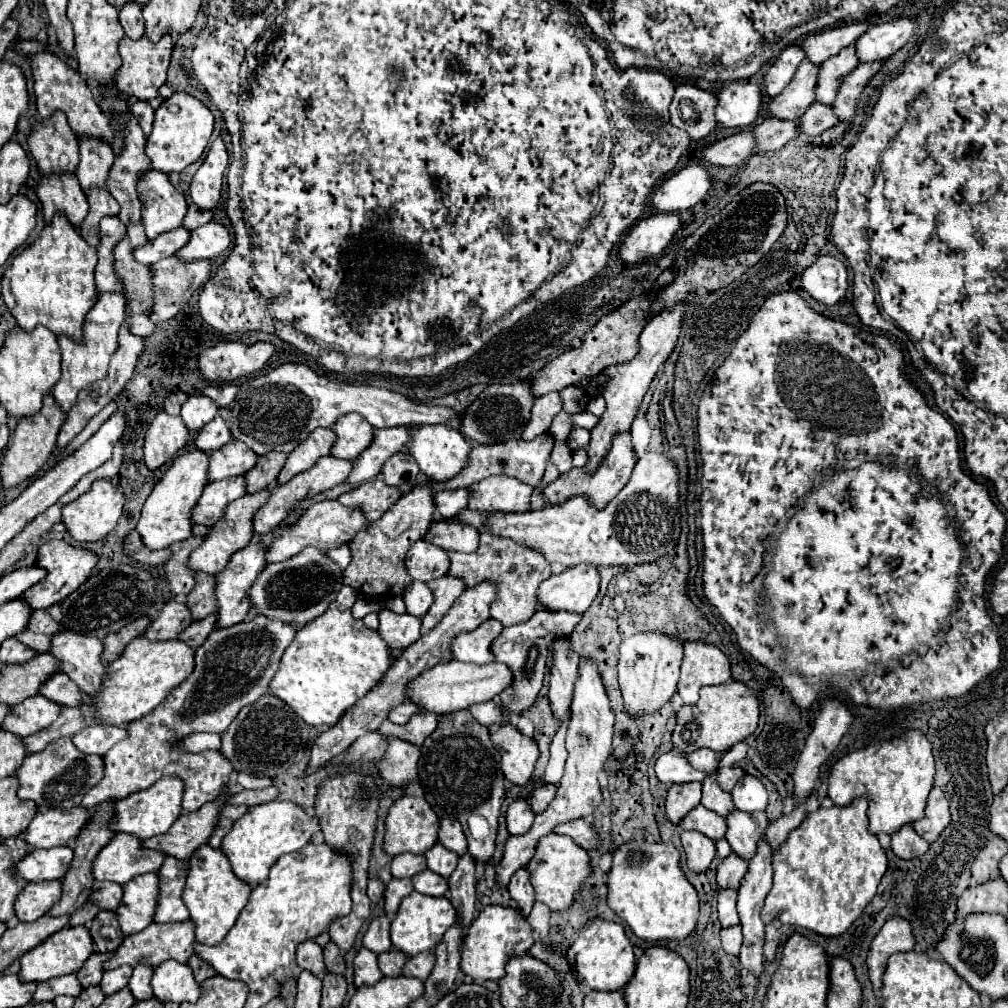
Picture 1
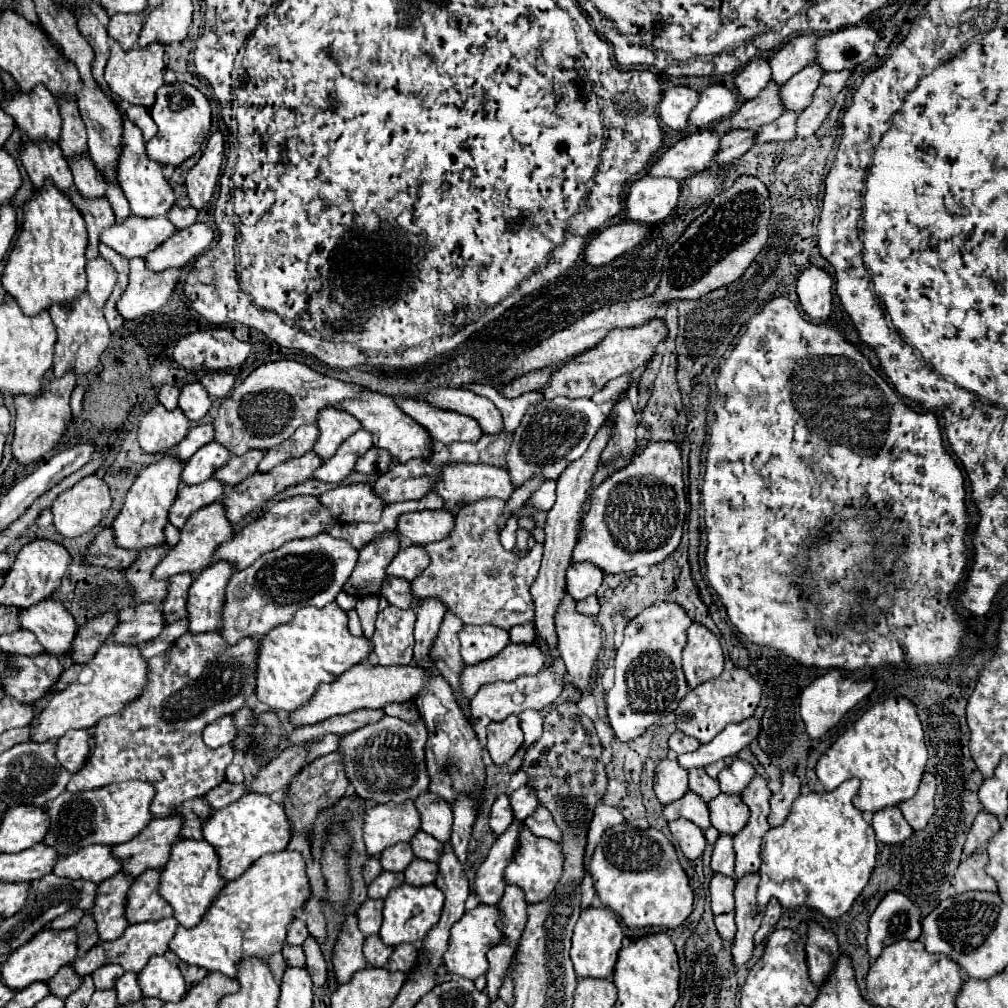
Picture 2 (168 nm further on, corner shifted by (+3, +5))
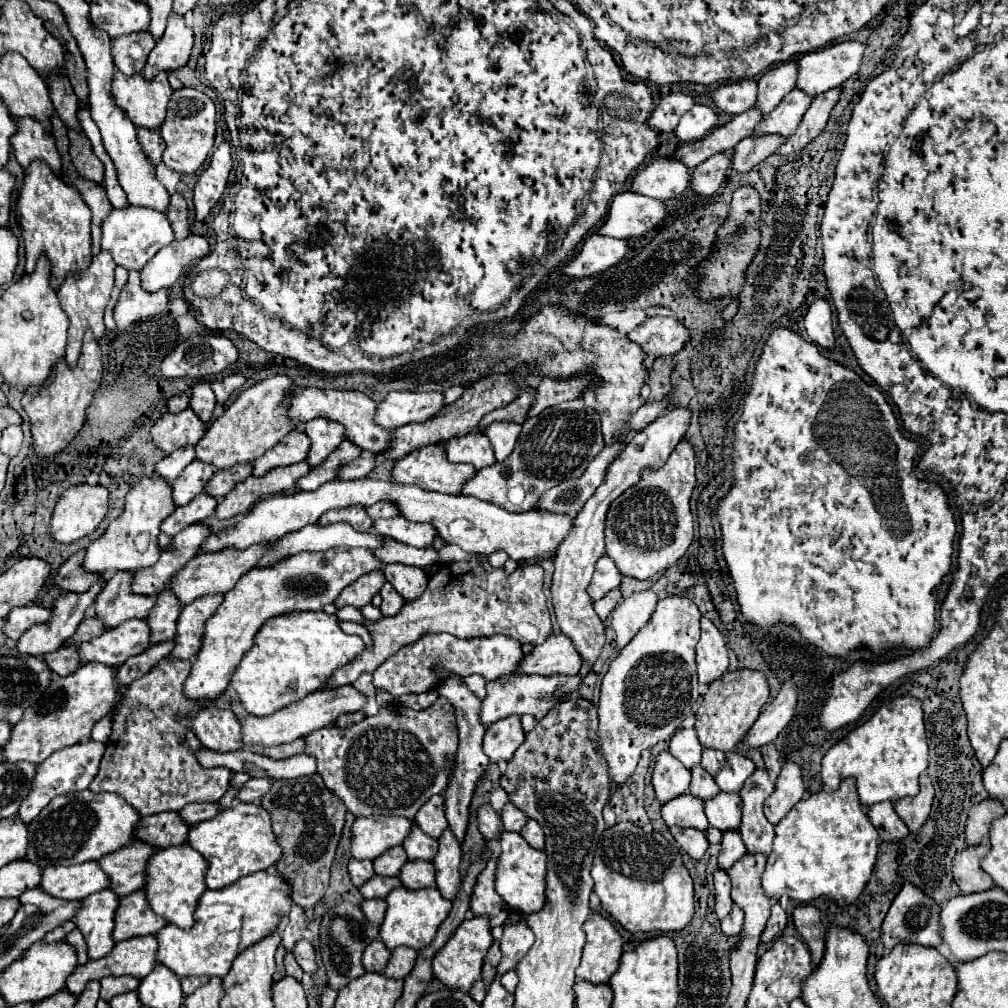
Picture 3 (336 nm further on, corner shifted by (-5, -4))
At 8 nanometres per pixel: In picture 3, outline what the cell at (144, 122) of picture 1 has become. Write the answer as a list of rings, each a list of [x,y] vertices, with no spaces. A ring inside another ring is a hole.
[[[139,127],[139,129],[137,129],[137,137],[139,137],[139,145],[141,145],[143,153],[147,155],[147,159],[149,159],[153,165],[159,165],[161,153],[163,153],[163,149],[165,149],[165,143],[163,143],[159,131],[149,131],[149,129]]]

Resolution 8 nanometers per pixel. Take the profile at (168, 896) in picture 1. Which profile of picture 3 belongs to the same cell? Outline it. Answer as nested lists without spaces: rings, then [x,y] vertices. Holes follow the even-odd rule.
[[[135,891],[119,899],[119,907],[115,911],[115,927],[113,941],[123,941],[139,935],[155,935],[167,921],[157,917],[149,907],[143,891]]]

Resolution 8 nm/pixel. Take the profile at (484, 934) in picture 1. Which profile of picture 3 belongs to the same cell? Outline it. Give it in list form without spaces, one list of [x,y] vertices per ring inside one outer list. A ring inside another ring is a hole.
[[[473,917],[469,921],[463,921],[451,935],[451,939],[435,953],[433,959],[433,977],[445,983],[447,987],[459,989],[459,991],[469,991],[473,983],[481,977],[481,967],[483,967],[483,957],[487,949],[491,947],[493,937],[489,931],[489,919],[483,917]]]

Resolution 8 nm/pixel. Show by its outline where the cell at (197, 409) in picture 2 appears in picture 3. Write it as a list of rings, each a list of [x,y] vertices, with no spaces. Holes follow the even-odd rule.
[[[207,381],[197,383],[193,387],[193,391],[191,391],[191,409],[199,415],[199,419],[203,423],[209,423],[215,405],[217,405],[217,401],[215,401],[215,395],[213,395],[211,385]]]

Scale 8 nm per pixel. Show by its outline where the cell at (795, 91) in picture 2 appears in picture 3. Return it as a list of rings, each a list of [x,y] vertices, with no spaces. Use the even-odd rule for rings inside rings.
[[[793,89],[789,91],[783,101],[779,103],[779,107],[775,107],[771,113],[767,113],[767,119],[763,119],[763,123],[759,123],[759,131],[755,131],[755,135],[751,137],[759,137],[759,135],[793,135],[795,127],[799,125],[803,111],[807,111],[807,105],[811,103],[811,97],[807,97],[803,91]]]

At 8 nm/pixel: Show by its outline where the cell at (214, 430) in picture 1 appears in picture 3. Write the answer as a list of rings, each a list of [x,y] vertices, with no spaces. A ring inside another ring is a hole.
[[[181,447],[179,451],[173,451],[171,455],[167,455],[165,459],[161,459],[159,463],[155,463],[155,473],[165,479],[165,481],[175,481],[179,477],[179,473],[191,463],[195,461],[195,447]]]

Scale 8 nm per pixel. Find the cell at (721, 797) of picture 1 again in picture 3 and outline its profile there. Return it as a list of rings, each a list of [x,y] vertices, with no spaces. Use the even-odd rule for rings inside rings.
[[[695,765],[691,769],[691,795],[699,797],[699,799],[711,799],[719,793],[719,787],[715,783],[715,779],[711,775],[707,775],[707,771],[703,771],[701,765]]]

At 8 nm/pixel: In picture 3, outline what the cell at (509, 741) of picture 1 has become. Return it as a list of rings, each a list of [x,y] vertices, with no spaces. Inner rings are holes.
[[[517,715],[505,717],[495,721],[487,727],[485,739],[483,739],[483,751],[485,755],[497,763],[501,759],[509,761],[515,753],[515,749],[525,741],[525,733],[521,729],[521,721]]]

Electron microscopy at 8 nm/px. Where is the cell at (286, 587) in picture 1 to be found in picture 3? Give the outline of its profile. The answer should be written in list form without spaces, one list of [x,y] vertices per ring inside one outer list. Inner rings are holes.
[[[331,549],[323,553],[299,553],[291,559],[283,559],[273,567],[251,569],[243,575],[235,587],[225,593],[223,603],[215,615],[205,623],[203,643],[193,661],[191,673],[183,683],[183,695],[193,701],[215,701],[229,685],[235,665],[245,651],[253,645],[255,633],[271,615],[283,615],[293,611],[321,611],[323,605],[333,603],[337,595],[371,571],[383,571],[385,563],[379,561],[373,551],[367,549]]]

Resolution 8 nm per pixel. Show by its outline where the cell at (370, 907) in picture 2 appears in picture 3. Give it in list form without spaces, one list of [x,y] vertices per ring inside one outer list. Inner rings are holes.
[[[365,899],[363,903],[361,903],[361,909],[363,909],[363,913],[365,913],[365,917],[373,923],[373,925],[381,925],[383,923],[383,917],[385,917],[385,907],[387,907],[387,903],[383,901],[383,899]]]

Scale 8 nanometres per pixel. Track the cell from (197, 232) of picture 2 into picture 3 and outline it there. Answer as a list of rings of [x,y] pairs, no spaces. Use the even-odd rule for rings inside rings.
[[[189,235],[181,241],[171,241],[141,269],[141,287],[149,293],[171,287],[179,279],[181,269],[193,261],[199,261],[207,253],[209,243],[201,235]]]

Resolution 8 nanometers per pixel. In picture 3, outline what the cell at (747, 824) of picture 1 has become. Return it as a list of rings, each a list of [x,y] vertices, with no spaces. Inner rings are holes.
[[[719,793],[715,799],[705,801],[705,815],[709,825],[717,827],[719,831],[737,829],[741,825],[741,797],[739,793]]]

